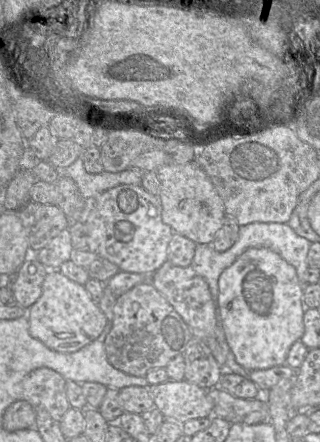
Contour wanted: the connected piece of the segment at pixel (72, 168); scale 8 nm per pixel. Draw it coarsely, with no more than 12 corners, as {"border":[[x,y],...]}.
{"border":[[81,155],[61,172],[93,200],[121,184],[140,185],[148,171],[89,173]]}

